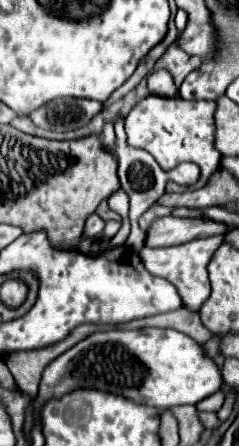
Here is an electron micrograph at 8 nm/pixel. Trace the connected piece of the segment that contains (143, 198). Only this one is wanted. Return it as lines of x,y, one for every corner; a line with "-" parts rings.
117,118
114,124
116,135
116,143
114,147
114,154
119,162
119,180
121,180
121,188
127,192
129,196
129,220
131,226
137,224
139,216
155,204
155,200
165,192
165,184
167,184
167,172
163,172
159,168
159,164
155,162
155,158
149,152
143,150
133,150
127,144
127,136
124,129
124,119

